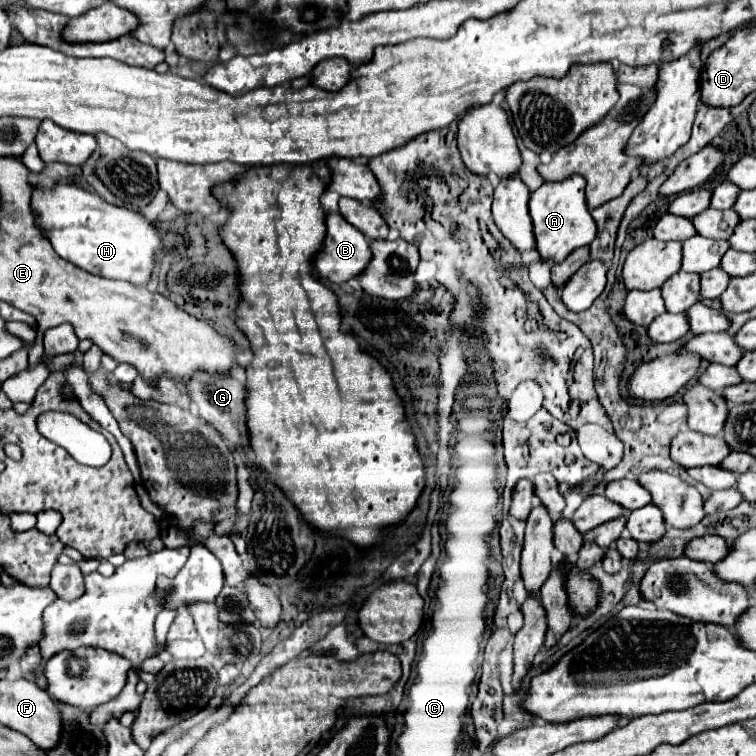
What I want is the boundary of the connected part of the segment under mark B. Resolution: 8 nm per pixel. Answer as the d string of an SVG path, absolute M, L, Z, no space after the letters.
M327 213L327 237L321 253L317 253L315 257L315 269L319 277L331 283L347 283L349 279L355 279L365 271L369 259L371 259L371 249L365 235L353 225L349 225L339 213Z

